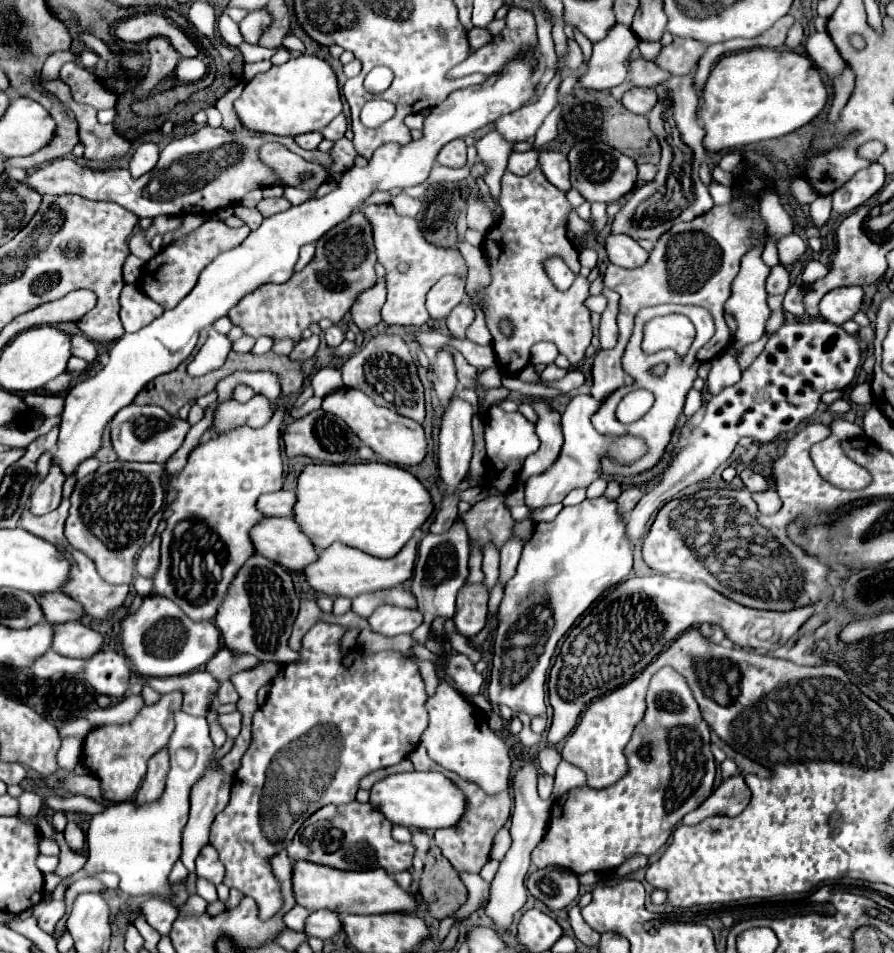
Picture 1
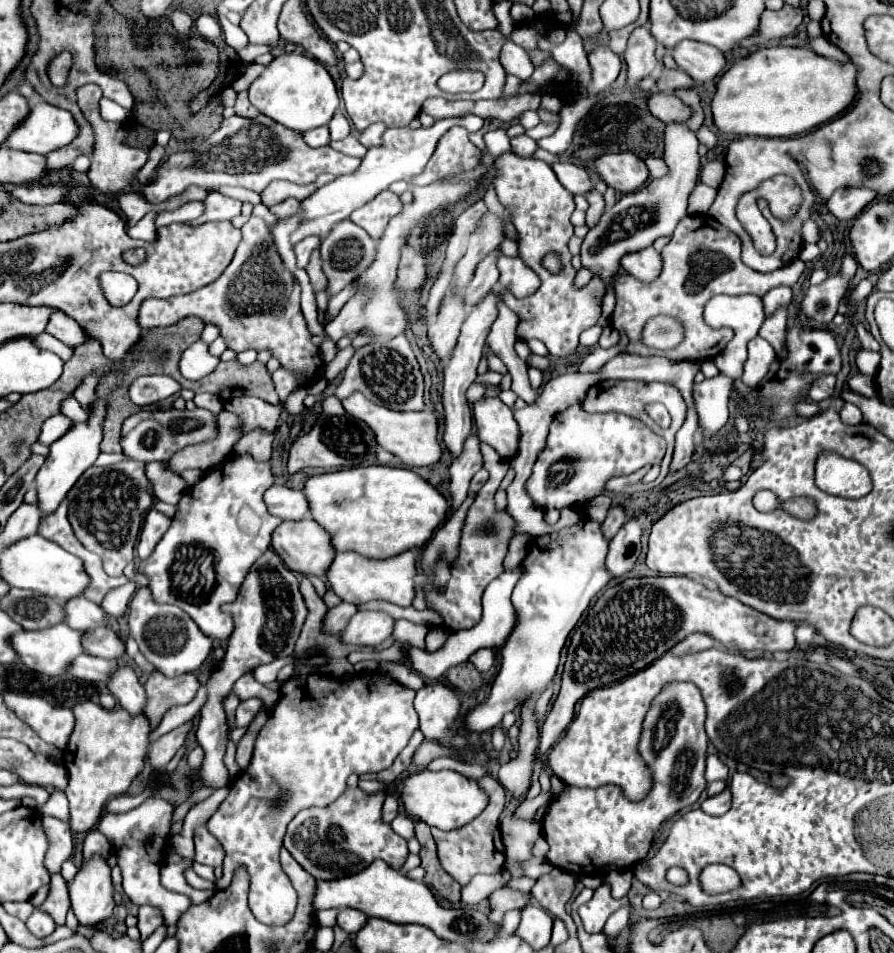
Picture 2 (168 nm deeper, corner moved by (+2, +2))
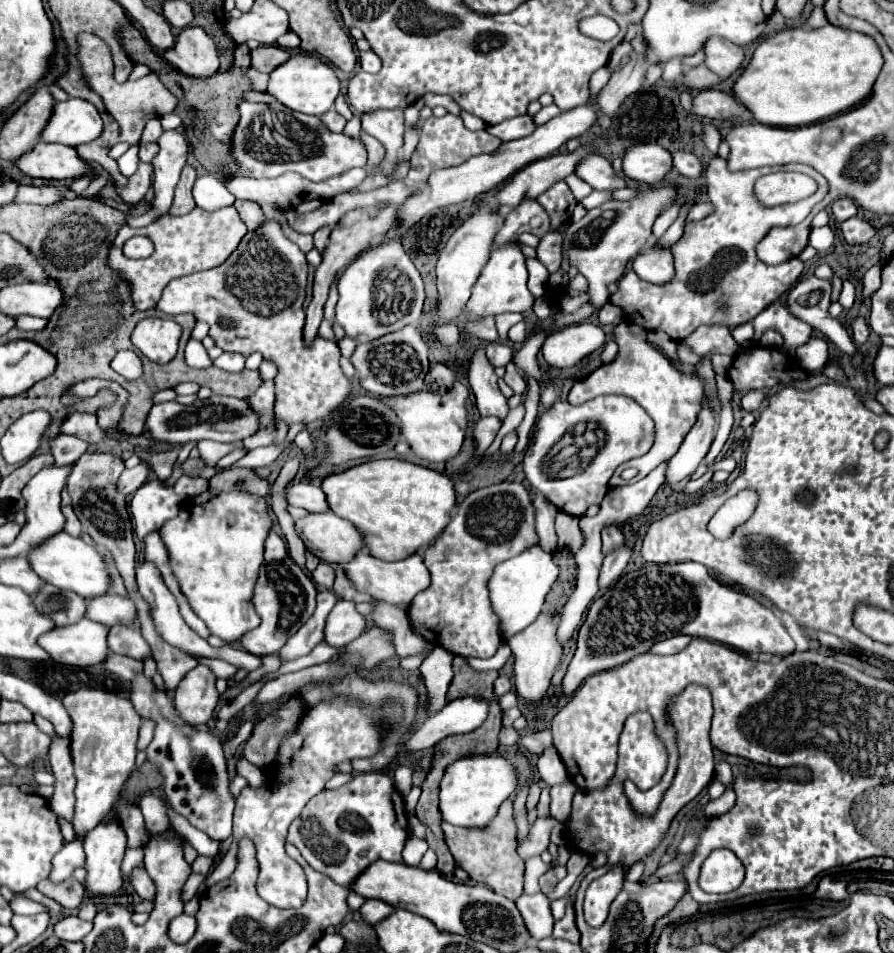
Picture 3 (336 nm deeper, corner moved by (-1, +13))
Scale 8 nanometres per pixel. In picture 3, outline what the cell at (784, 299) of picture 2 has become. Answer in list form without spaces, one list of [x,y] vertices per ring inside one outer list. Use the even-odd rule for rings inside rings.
[[[778,299],[772,305],[768,305],[752,323],[756,327],[756,339],[752,339],[754,343],[758,343],[760,335],[766,329],[780,331],[782,337],[784,337],[784,345],[780,347],[780,353],[782,355],[788,355],[788,357],[794,357],[796,355],[796,349],[800,345],[808,343],[810,337],[812,337],[812,327],[808,323],[800,321],[798,317],[794,317],[788,311],[784,299]]]

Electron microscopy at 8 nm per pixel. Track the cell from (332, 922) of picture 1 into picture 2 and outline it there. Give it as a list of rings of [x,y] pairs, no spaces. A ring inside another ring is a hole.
[[[343,908],[337,916],[337,926],[349,934],[357,934],[361,926],[365,926],[365,922],[367,922],[367,916],[361,910],[353,910],[353,908]]]

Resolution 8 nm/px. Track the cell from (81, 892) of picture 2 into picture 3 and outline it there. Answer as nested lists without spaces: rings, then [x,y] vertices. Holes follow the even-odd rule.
[[[118,821],[108,825],[100,823],[84,835],[84,853],[86,853],[86,879],[84,889],[94,895],[112,895],[116,893],[124,879],[120,863],[126,849],[126,835]]]

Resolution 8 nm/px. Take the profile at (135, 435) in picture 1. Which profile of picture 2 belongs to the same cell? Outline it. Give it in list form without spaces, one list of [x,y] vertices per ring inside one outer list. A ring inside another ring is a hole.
[[[205,408],[189,410],[141,410],[133,416],[129,416],[123,424],[123,438],[121,446],[123,452],[135,460],[141,462],[167,462],[177,450],[183,450],[185,446],[193,446],[197,442],[207,442],[217,434],[217,416]]]

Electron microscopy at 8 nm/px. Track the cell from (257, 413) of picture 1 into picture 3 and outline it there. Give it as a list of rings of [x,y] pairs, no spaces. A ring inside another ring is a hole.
[[[140,463],[132,469],[126,469],[122,477],[118,479],[118,489],[124,491],[126,495],[134,495],[152,475],[152,465],[150,463]]]

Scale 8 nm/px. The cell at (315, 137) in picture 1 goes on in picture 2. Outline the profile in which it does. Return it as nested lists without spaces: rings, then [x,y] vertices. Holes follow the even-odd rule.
[[[319,126],[319,128],[315,128],[313,132],[305,132],[303,138],[305,138],[305,142],[307,142],[309,146],[323,146],[323,144],[329,144],[329,142],[331,142],[331,138],[329,138],[329,128],[327,128],[327,126]]]

